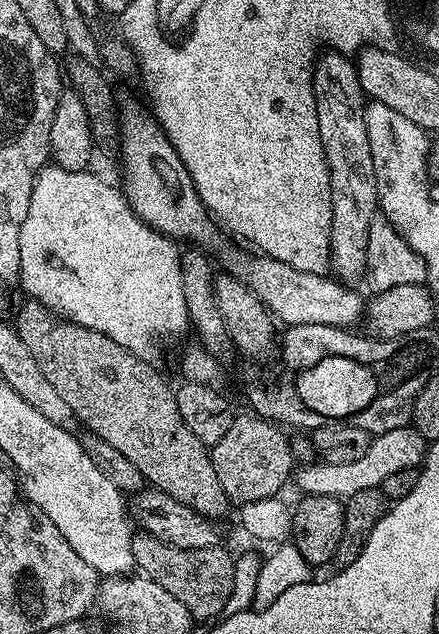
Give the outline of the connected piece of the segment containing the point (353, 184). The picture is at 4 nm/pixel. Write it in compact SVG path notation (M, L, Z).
M324 51L316 58L312 71L312 94L316 100L318 135L322 139L322 151L330 171L330 195L332 196L332 230L330 231L330 269L341 282L356 283L365 276L367 239L370 235L370 217L377 211L380 200L374 179L374 159L370 155L370 139L366 135L364 106L366 98L358 71L351 56L335 51Z

